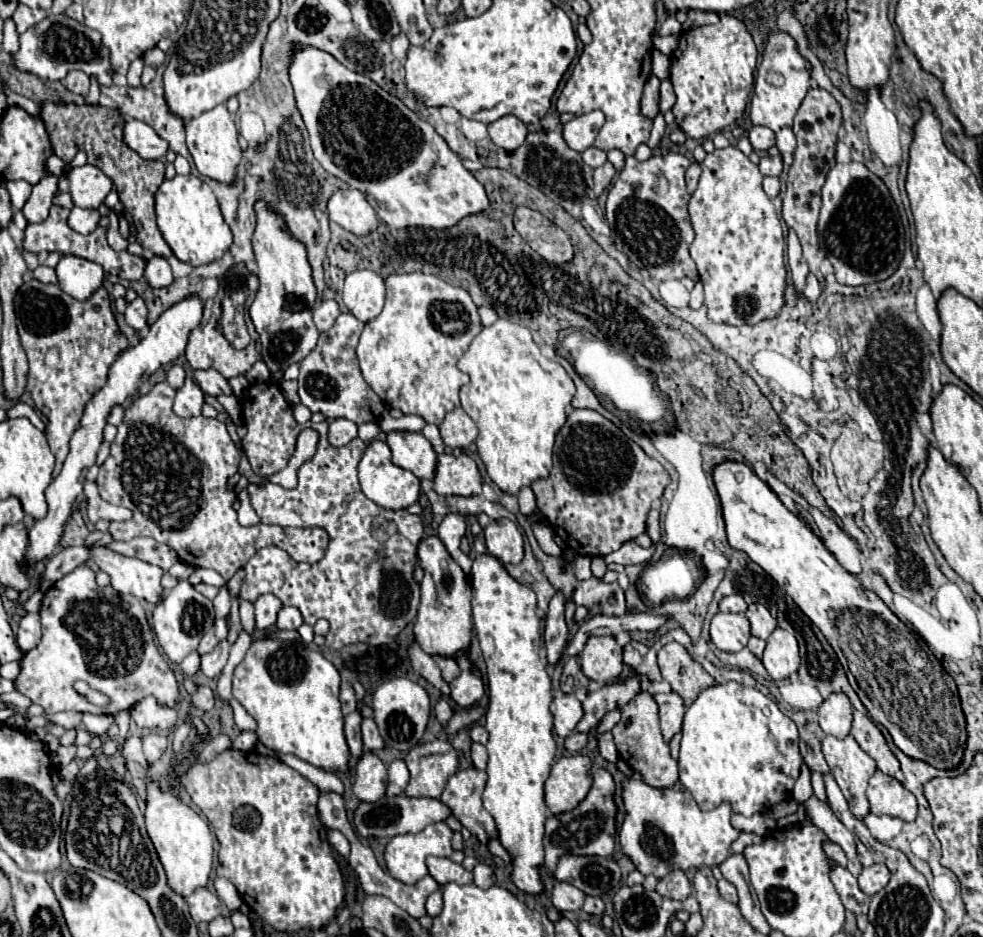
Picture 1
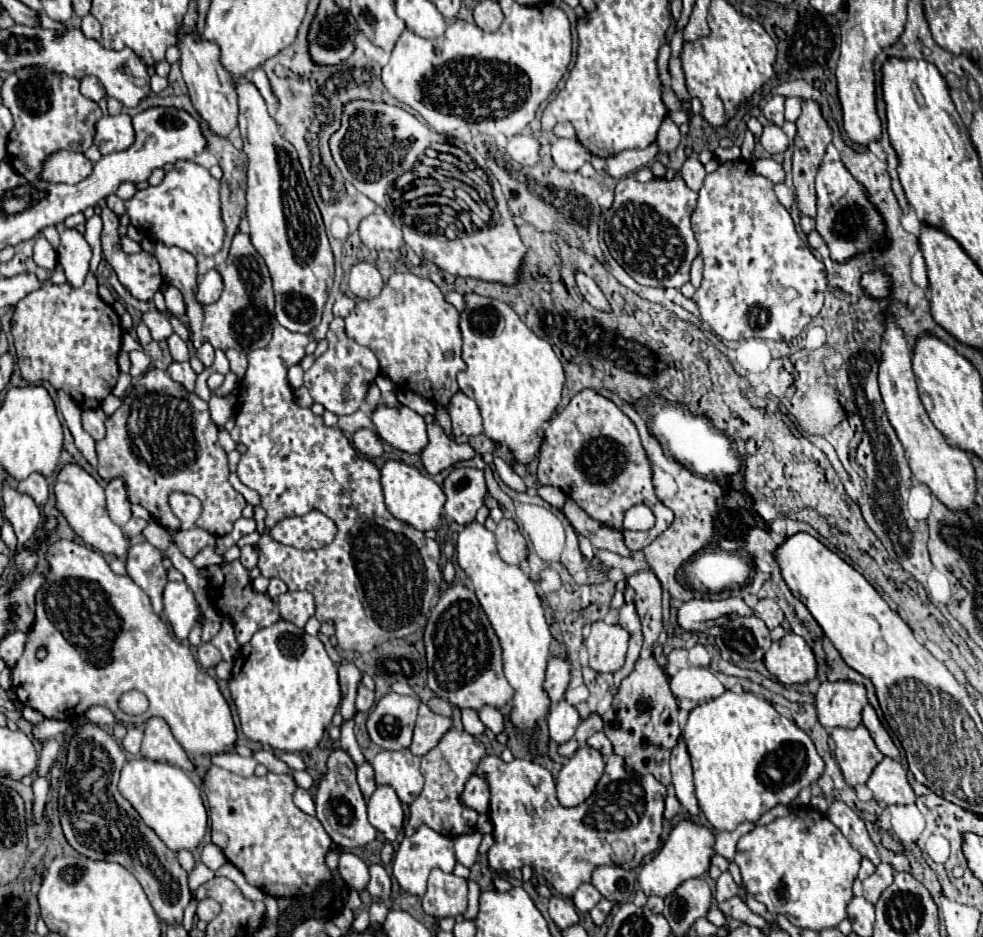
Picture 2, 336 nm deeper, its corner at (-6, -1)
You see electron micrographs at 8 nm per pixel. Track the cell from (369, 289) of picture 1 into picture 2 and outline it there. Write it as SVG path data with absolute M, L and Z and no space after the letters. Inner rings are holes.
M359 262L351 268L349 274L349 290L361 298L361 300L371 300L377 298L383 290L383 278L379 270L373 264Z

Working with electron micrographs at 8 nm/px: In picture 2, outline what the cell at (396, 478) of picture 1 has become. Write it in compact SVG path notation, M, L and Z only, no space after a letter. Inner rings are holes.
M387 460L385 466L381 468L381 486L385 494L385 506L397 520L407 522L421 532L431 528L437 530L441 522L441 510L445 504L445 494L429 476L423 476L417 468L405 462Z

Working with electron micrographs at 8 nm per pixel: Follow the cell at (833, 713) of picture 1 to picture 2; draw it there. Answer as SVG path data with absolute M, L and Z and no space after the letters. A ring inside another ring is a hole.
M823 682L815 694L819 724L827 730L859 726L865 704L865 686L853 682Z

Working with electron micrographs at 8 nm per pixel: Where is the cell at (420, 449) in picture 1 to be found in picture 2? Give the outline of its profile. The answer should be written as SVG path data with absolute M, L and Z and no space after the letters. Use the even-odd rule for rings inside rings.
M381 404L371 418L377 434L393 448L407 454L421 454L423 446L427 446L427 428L423 416L419 416L411 408L387 408L385 404Z

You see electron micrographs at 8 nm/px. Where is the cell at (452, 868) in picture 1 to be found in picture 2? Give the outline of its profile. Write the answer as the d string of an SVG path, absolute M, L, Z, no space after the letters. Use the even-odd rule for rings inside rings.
M435 868L423 896L423 910L435 918L459 916L467 910L467 880Z

